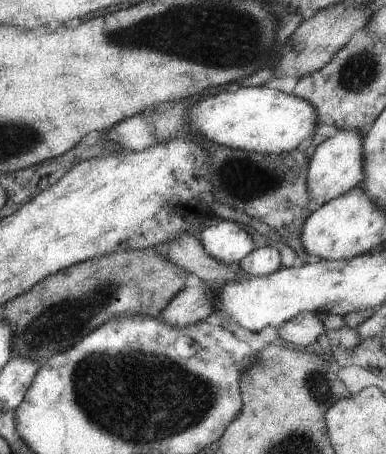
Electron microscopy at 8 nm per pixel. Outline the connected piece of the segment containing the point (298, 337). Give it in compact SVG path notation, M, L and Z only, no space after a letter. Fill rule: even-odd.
M299 312L277 328L281 343L290 342L294 346L304 347L316 342L322 331L324 331L322 316L309 312Z

